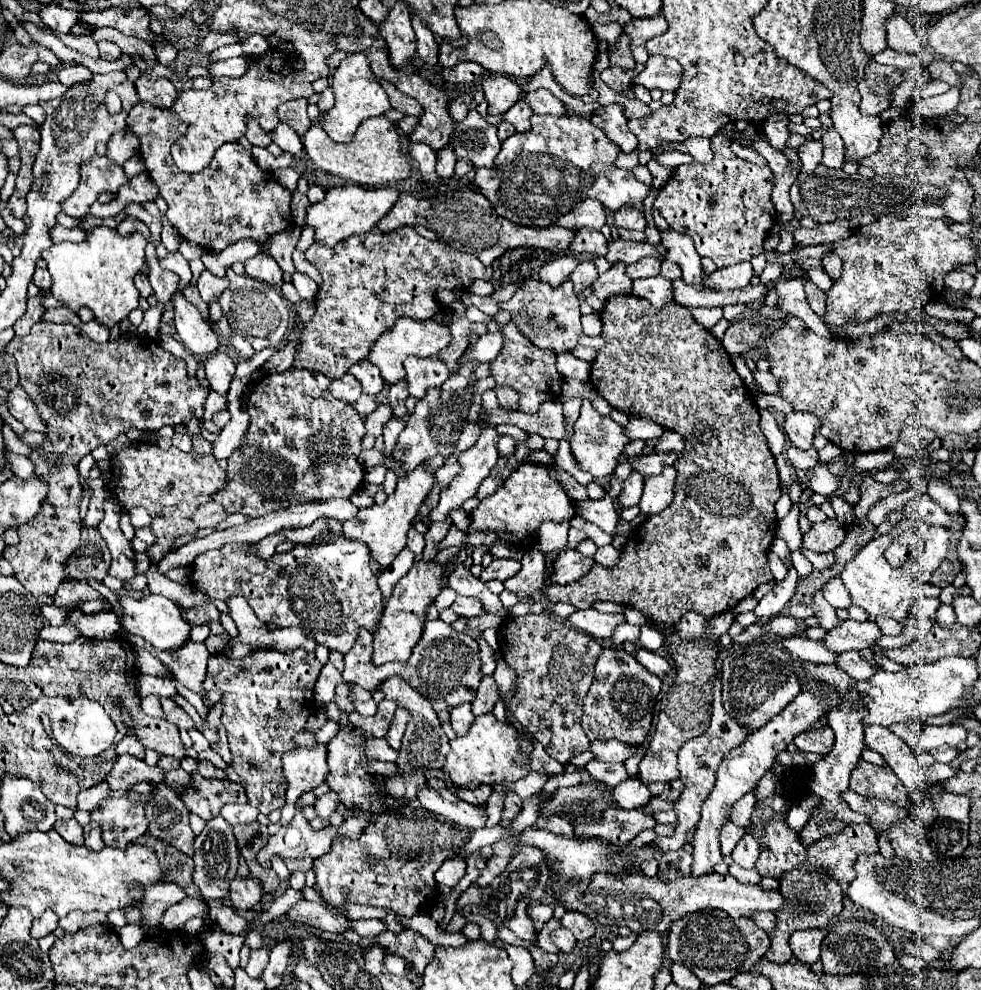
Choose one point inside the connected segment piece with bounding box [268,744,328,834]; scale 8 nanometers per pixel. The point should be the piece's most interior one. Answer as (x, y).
(304, 769)

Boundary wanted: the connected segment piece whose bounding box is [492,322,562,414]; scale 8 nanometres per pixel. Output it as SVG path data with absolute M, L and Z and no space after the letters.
M508 322L502 328L502 334L504 334L504 348L492 362L492 376L496 384L514 388L520 394L520 410L526 414L536 412L540 404L546 400L558 400L556 396L560 394L562 374L556 370L556 354L534 346L514 322Z

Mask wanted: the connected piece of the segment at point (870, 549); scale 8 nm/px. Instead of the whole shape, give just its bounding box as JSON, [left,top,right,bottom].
[840,520,946,624]

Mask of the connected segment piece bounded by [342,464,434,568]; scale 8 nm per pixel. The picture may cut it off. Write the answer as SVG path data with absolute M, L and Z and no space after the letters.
M426 464L414 468L414 472L406 472L406 476L398 480L396 492L390 494L384 504L374 504L370 508L362 508L362 510L358 510L358 514L354 518L350 518L342 524L344 536L364 542L370 548L372 558L382 568L388 568L392 564L392 560L406 546L406 534L410 530L410 522L412 522L412 518L418 516L418 508L424 502L424 498L428 496L428 492L432 490L432 486L434 486L434 474L426 470Z

